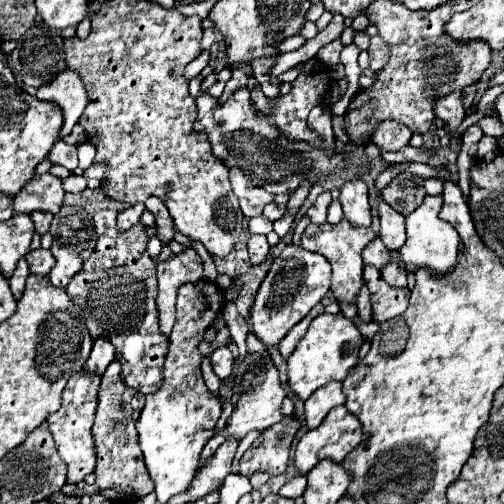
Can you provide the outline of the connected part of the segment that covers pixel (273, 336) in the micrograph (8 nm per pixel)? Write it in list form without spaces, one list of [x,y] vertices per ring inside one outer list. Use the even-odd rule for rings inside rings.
[[[286,245],[270,265],[270,271],[266,273],[264,281],[260,283],[260,289],[254,297],[254,303],[250,307],[250,331],[266,345],[276,347],[284,335],[308,315],[308,311],[326,295],[330,289],[330,265],[326,257],[320,257],[318,253],[304,251],[296,245]]]

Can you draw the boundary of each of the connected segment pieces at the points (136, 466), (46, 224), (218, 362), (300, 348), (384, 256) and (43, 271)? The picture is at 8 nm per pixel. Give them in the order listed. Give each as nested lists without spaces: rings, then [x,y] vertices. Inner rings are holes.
[[[112,361],[106,373],[102,375],[96,419],[92,425],[92,437],[96,447],[96,469],[94,469],[96,485],[100,487],[100,493],[112,503],[132,503],[154,491],[150,475],[142,461],[142,451],[138,447],[138,433],[134,427],[142,407],[144,395],[124,385],[124,381],[120,379],[120,363]],[[110,489],[122,489],[130,493],[104,493]]]
[[[36,211],[36,213],[30,213],[30,219],[34,221],[34,227],[36,227],[36,231],[38,231],[40,235],[44,235],[44,233],[50,229],[52,213],[40,213],[40,211]]]
[[[218,347],[218,349],[214,349],[212,355],[210,355],[210,361],[212,361],[214,373],[216,373],[220,379],[226,379],[226,377],[232,373],[234,357],[232,357],[232,351],[230,351],[228,347]]]
[[[322,313],[312,319],[306,335],[298,341],[294,353],[288,359],[288,385],[290,389],[306,401],[316,389],[326,385],[328,381],[344,381],[350,369],[358,363],[358,349],[362,343],[362,335],[354,321],[346,319],[342,313],[330,315]]]
[[[376,237],[362,253],[364,265],[372,265],[376,269],[384,269],[384,265],[388,265],[390,261],[390,251],[384,247],[384,243],[380,241],[380,237]]]
[[[36,249],[36,251],[30,251],[26,255],[26,261],[28,261],[28,267],[30,267],[30,273],[34,275],[48,275],[50,269],[54,267],[54,257],[48,249]]]

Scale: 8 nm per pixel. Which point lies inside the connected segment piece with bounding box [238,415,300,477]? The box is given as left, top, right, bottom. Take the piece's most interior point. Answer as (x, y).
(271, 456)

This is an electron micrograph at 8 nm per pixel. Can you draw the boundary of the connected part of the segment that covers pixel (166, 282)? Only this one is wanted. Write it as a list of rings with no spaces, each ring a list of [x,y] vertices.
[[[192,247],[182,253],[172,255],[168,261],[160,261],[156,271],[158,277],[158,311],[160,311],[160,331],[168,337],[174,325],[174,303],[176,291],[184,283],[196,283],[202,279],[202,261]]]

